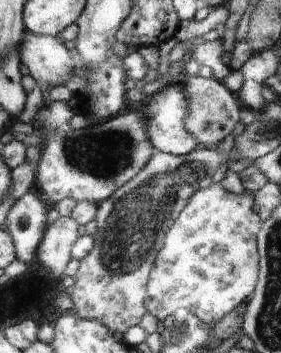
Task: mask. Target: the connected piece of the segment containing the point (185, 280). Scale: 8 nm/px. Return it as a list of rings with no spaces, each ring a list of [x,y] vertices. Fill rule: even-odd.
[[[217,179],[213,185],[209,186],[209,188],[199,189],[198,192],[190,198],[190,201],[187,202],[185,208],[182,210],[182,213],[178,216],[178,220],[173,222],[171,228],[167,231],[163,248],[161,248],[158,252],[159,262],[155,262],[155,274],[150,274],[151,286],[147,286],[146,310],[151,312],[151,314],[157,318],[159,323],[164,321],[169,314],[174,314],[175,312],[185,309],[189,310],[191,314],[197,316],[201,322],[206,322],[207,324],[213,326],[221,321],[223,317],[226,317],[231,310],[235,310],[238,306],[243,305],[243,302],[249,301],[251,295],[258,286],[259,269],[261,268],[257,240],[259,230],[262,230],[262,226],[259,214],[253,210],[253,204],[255,204],[255,192],[245,189],[243,194],[238,194],[235,196],[235,194],[231,194],[231,191],[228,191],[226,187],[219,182],[219,179]]]

